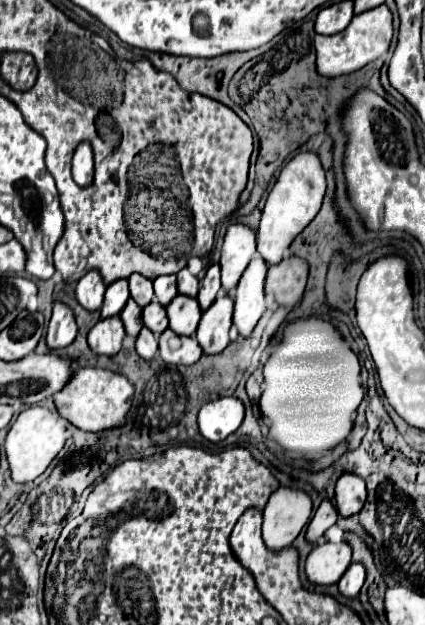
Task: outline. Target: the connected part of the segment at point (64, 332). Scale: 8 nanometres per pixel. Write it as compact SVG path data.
M55 301L53 305L53 317L49 323L49 331L47 331L47 345L49 349L61 349L73 343L77 335L77 323L75 323L75 315L71 311L69 305L63 305L61 301Z

